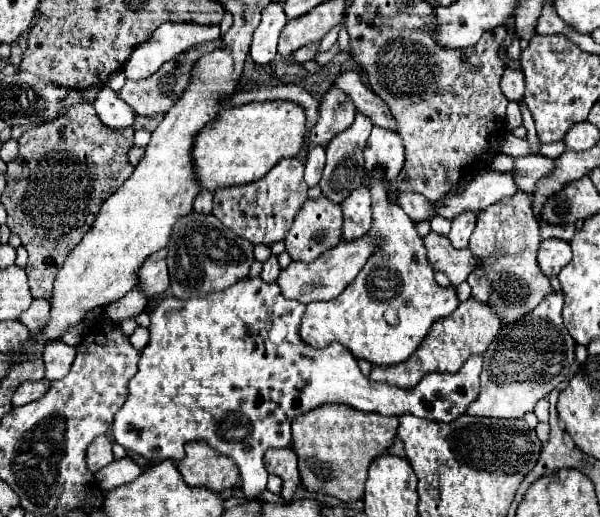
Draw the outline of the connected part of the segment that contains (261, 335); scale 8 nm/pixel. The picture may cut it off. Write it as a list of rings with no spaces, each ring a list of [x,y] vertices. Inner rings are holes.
[[[259,276],[255,278],[245,278],[233,286],[229,286],[229,290],[221,290],[221,294],[213,294],[213,298],[189,298],[189,302],[181,302],[181,298],[173,298],[173,296],[165,296],[149,314],[151,324],[149,324],[149,344],[141,350],[141,358],[139,358],[139,370],[137,374],[129,380],[129,398],[125,400],[125,404],[121,406],[121,410],[115,414],[115,422],[113,422],[113,434],[115,434],[115,442],[119,442],[123,448],[135,450],[141,456],[145,456],[147,460],[181,460],[183,458],[183,446],[189,440],[207,440],[215,450],[219,450],[221,454],[229,456],[235,460],[235,464],[239,466],[239,474],[243,478],[243,492],[247,498],[257,498],[265,486],[267,486],[267,470],[263,466],[263,454],[267,448],[289,448],[291,444],[291,420],[299,414],[305,414],[313,408],[319,408],[325,402],[335,402],[335,404],[347,404],[353,406],[361,412],[377,412],[383,416],[399,416],[399,414],[413,414],[417,418],[423,420],[431,420],[431,422],[453,422],[459,416],[463,416],[469,408],[469,404],[477,398],[479,394],[479,374],[481,374],[481,364],[483,358],[481,356],[471,356],[463,368],[459,372],[453,374],[443,374],[443,372],[431,372],[425,374],[421,378],[421,382],[415,388],[397,388],[397,386],[389,386],[383,382],[371,382],[369,378],[365,378],[357,366],[357,358],[341,344],[331,344],[323,350],[315,350],[313,346],[305,344],[299,336],[299,324],[301,318],[305,314],[305,306],[301,306],[301,302],[289,302],[281,296],[281,290],[277,290],[277,284],[267,284],[263,282]]]

